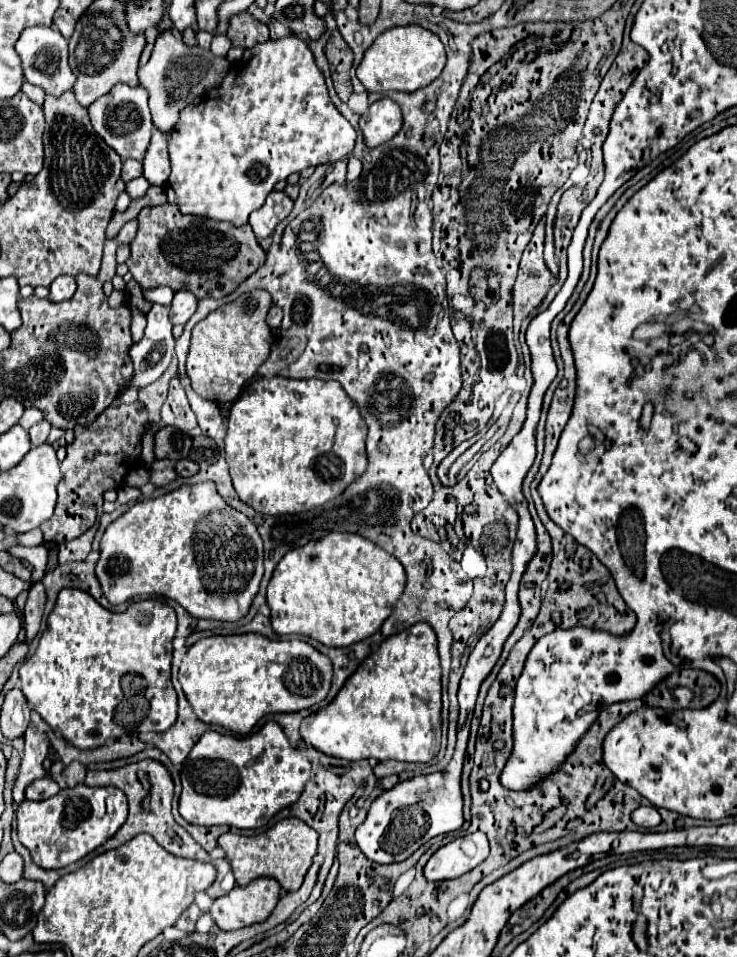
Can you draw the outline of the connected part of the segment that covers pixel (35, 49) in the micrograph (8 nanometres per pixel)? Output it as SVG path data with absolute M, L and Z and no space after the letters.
M28 27L16 41L16 53L22 61L24 79L32 85L42 87L50 95L62 95L64 91L72 89L76 77L68 67L68 39L54 27Z

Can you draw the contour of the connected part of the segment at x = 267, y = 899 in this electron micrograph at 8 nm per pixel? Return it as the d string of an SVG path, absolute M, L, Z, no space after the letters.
M260 877L246 887L236 885L230 893L218 897L210 907L210 915L222 931L242 929L266 921L278 897L280 885L270 877Z

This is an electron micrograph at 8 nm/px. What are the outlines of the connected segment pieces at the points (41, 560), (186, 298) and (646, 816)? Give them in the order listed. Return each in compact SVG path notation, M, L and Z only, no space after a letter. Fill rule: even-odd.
M12 545L6 549L10 555L18 557L18 559L26 559L32 567L34 567L34 581L40 581L44 577L44 569L46 569L46 561L48 561L48 551L44 545L38 547L24 547L24 545Z
M180 289L174 293L172 305L170 305L170 321L174 325L184 325L196 311L196 297L188 293L188 289Z
M638 807L632 813L632 821L642 829L654 829L662 823L662 817L660 817L656 807Z

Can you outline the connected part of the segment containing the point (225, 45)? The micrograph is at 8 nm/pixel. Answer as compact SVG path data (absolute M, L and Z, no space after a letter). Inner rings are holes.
M216 35L214 41L212 41L212 47L210 47L210 49L212 49L214 55L226 55L230 47L232 47L232 45L230 45L230 41L228 41L226 35Z

